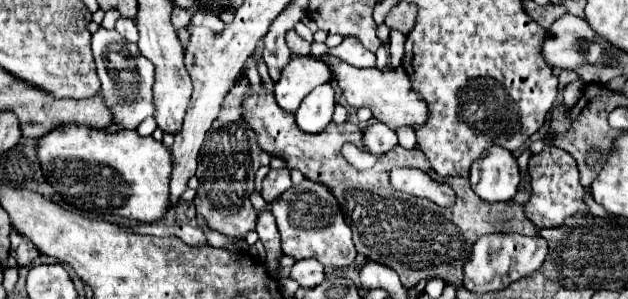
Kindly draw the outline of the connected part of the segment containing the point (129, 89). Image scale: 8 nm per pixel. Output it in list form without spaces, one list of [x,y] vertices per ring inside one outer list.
[[[100,27],[92,35],[92,53],[96,61],[96,73],[102,83],[102,93],[106,97],[106,105],[114,115],[114,131],[136,129],[146,117],[154,113],[152,103],[152,85],[154,85],[154,65],[140,53],[136,43],[124,41],[120,33],[106,31]]]

